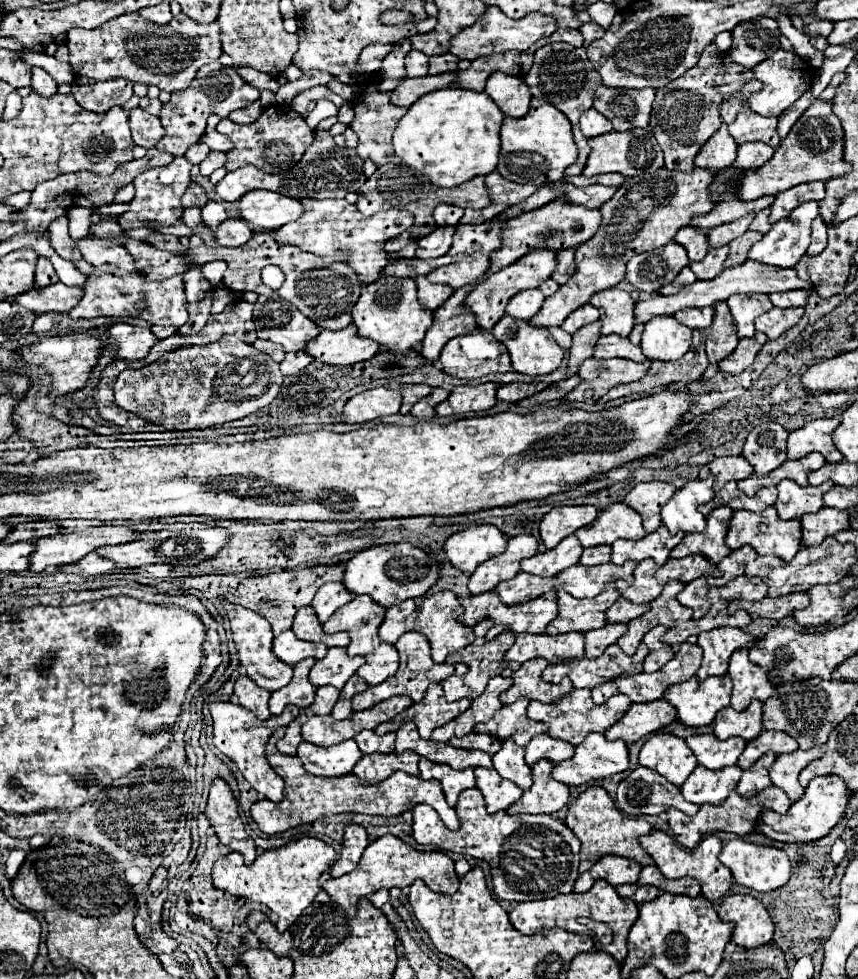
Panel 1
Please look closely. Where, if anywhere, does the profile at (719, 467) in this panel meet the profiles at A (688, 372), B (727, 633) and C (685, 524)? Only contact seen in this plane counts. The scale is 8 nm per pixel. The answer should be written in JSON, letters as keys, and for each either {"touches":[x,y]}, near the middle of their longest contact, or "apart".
{"A":"apart","B":"apart","C":{"touches":[712,481]}}

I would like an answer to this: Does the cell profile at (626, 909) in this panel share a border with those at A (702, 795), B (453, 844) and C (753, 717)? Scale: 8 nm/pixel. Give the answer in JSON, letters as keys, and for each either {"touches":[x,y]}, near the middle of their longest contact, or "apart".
{"A":"apart","B":{"touches":[544,898]},"C":"apart"}

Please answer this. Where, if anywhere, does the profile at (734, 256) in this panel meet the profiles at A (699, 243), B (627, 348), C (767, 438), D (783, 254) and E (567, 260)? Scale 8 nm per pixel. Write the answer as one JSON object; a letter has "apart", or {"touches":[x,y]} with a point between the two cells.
{"A":"apart","B":"apart","C":"apart","D":{"touches":[752,245]},"E":"apart"}

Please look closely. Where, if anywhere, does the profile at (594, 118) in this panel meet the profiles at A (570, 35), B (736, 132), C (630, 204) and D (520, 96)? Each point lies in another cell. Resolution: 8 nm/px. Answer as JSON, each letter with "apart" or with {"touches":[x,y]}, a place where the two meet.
{"A":"apart","B":"apart","C":"apart","D":"apart"}

